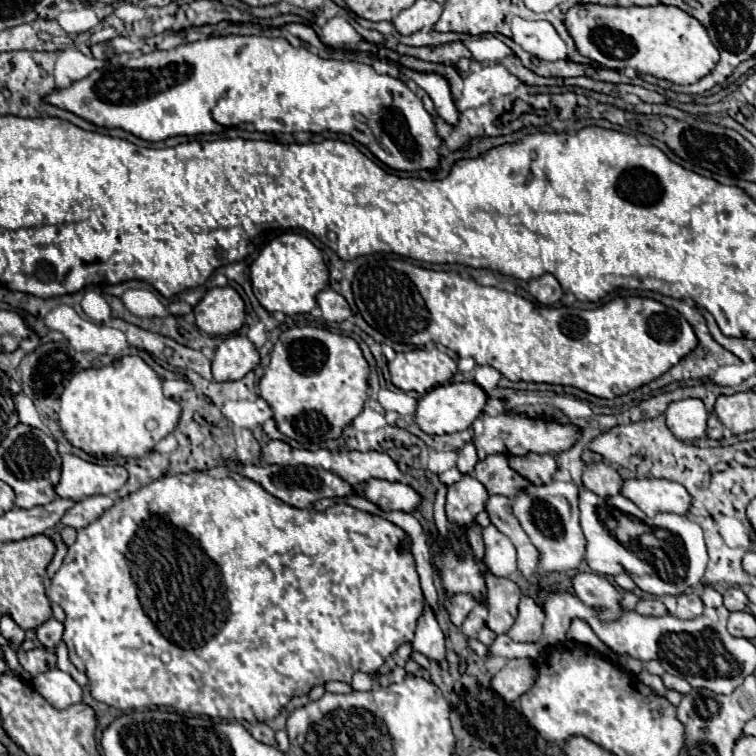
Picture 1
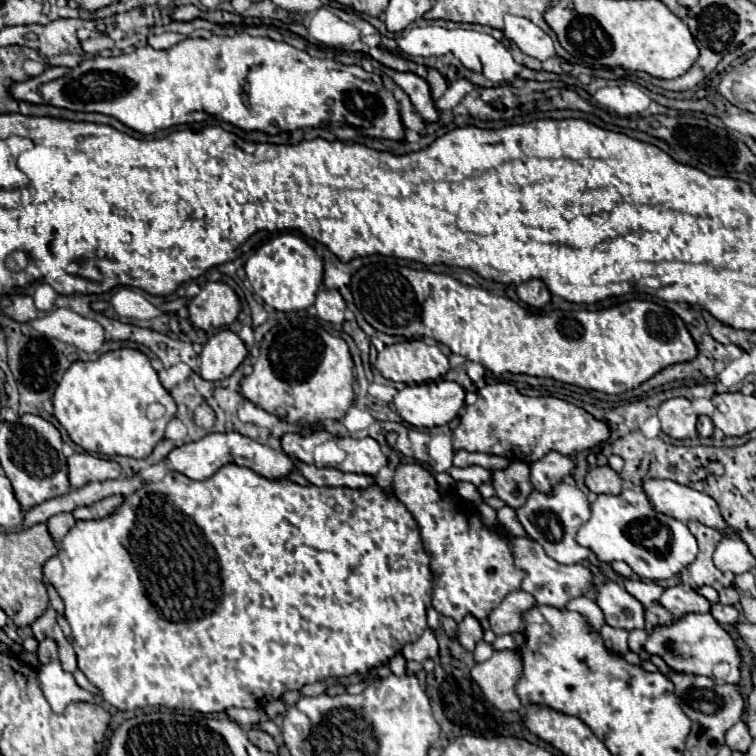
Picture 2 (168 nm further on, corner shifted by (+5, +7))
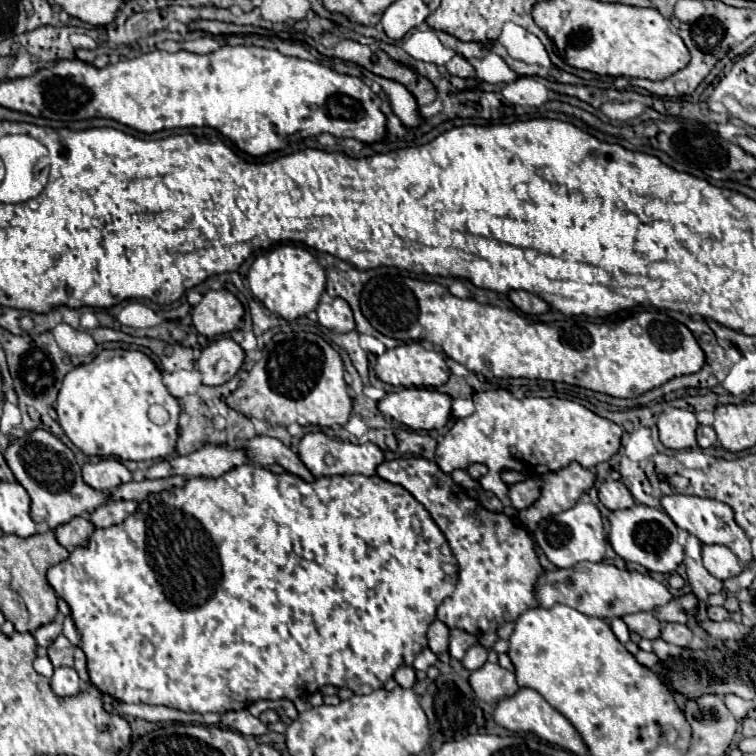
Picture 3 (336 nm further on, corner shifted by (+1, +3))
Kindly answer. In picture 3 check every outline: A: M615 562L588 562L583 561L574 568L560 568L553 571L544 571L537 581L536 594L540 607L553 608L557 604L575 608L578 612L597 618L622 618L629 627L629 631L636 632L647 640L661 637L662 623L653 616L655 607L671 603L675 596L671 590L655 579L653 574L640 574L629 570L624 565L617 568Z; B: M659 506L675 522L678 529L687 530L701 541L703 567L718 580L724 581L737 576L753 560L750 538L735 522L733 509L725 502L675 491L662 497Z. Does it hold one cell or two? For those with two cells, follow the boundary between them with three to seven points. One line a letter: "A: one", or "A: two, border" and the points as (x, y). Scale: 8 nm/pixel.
A: two, border (651, 612), (644, 610), (636, 611), (633, 614), (627, 614), (622, 619)
B: two, border (702, 545), (719, 544), (725, 546), (734, 555), (742, 568)

